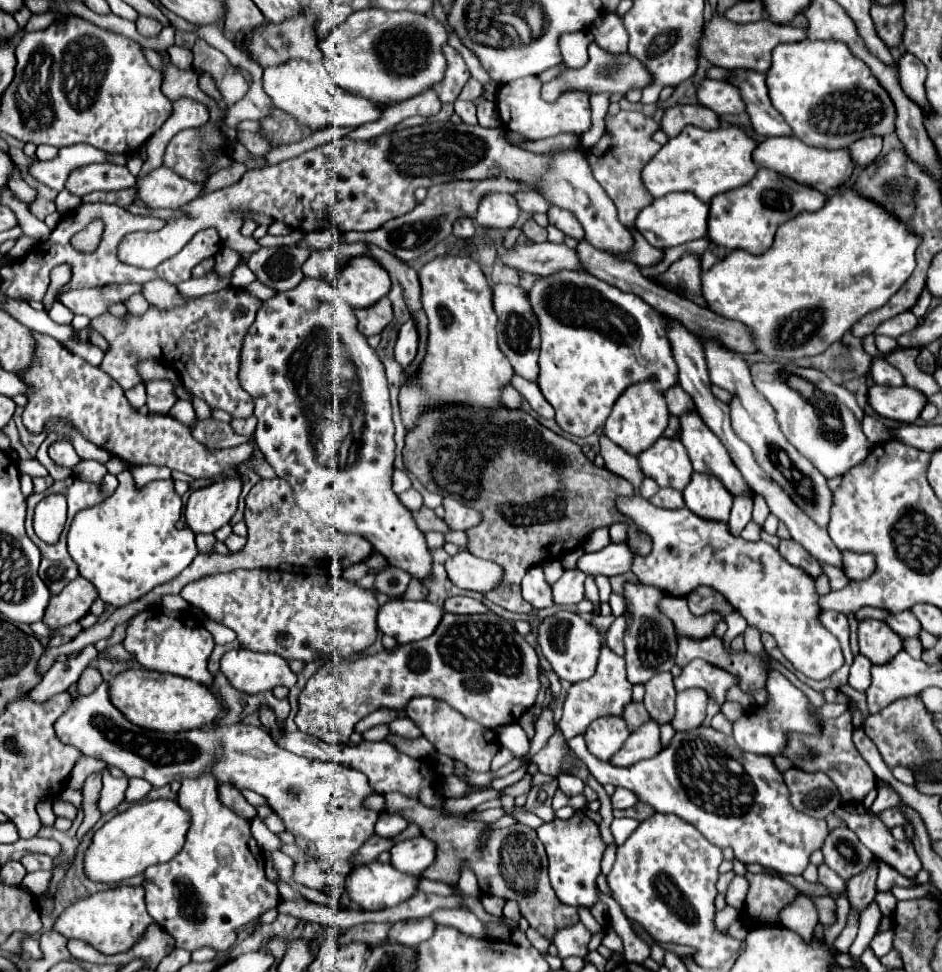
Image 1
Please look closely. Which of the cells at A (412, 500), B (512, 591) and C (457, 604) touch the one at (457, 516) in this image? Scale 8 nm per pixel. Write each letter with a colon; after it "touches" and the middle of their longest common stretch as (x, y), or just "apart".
A: apart
B: touches (466, 506)
C: apart

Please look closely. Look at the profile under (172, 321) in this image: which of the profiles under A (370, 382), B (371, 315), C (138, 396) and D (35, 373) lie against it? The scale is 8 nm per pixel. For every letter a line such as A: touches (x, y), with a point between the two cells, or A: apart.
A: touches (240, 357)
B: apart
C: touches (133, 386)
D: touches (112, 377)

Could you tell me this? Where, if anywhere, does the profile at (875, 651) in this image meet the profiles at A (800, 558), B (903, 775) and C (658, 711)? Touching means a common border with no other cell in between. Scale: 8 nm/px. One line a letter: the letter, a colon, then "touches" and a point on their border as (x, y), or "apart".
A: apart
B: apart
C: apart

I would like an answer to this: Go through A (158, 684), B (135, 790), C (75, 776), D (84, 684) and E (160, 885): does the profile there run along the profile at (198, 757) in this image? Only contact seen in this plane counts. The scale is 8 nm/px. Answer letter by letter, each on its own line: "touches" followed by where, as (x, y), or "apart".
A: touches (147, 728)
B: touches (143, 778)
C: touches (96, 758)
D: touches (91, 692)
E: touches (201, 774)

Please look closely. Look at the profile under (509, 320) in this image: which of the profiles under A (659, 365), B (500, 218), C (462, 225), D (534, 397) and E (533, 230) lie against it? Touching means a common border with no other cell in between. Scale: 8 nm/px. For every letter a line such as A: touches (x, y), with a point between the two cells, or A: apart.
A: touches (539, 333)
B: apart
C: apart
D: touches (524, 378)
E: apart

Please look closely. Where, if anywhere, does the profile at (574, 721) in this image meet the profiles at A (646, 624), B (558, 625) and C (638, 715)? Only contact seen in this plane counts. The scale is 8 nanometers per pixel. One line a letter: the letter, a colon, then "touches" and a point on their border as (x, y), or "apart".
A: touches (625, 671)
B: touches (595, 668)
C: touches (625, 706)

